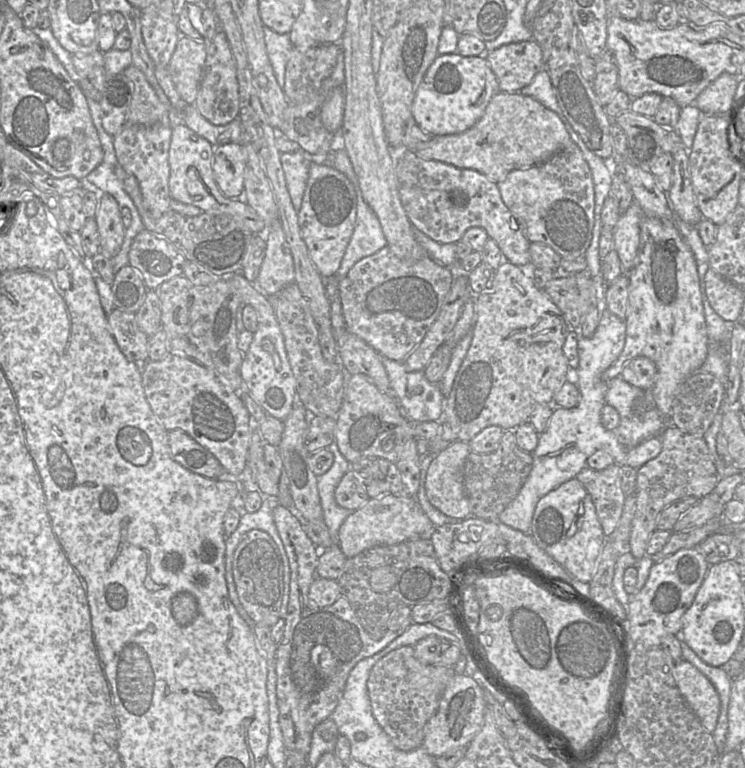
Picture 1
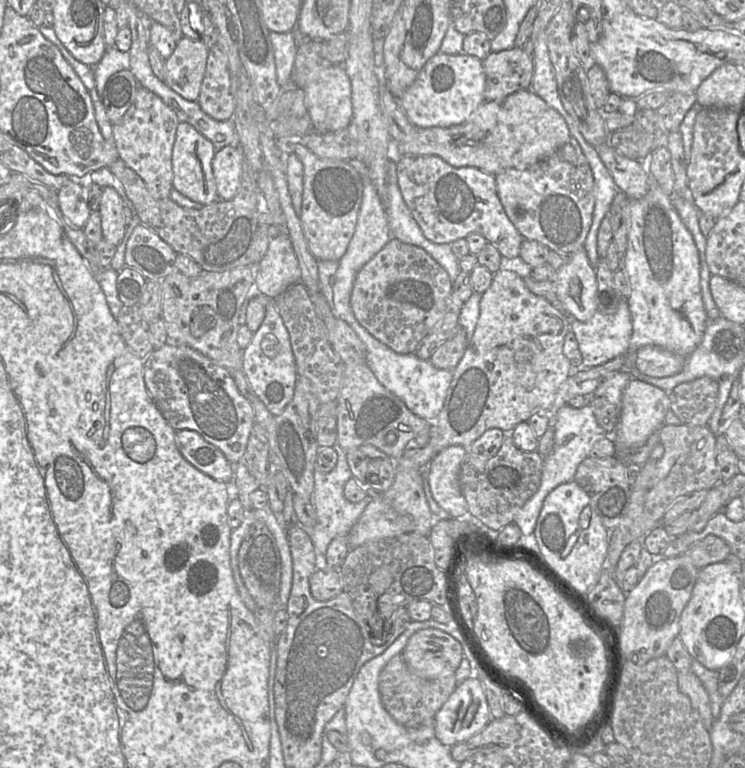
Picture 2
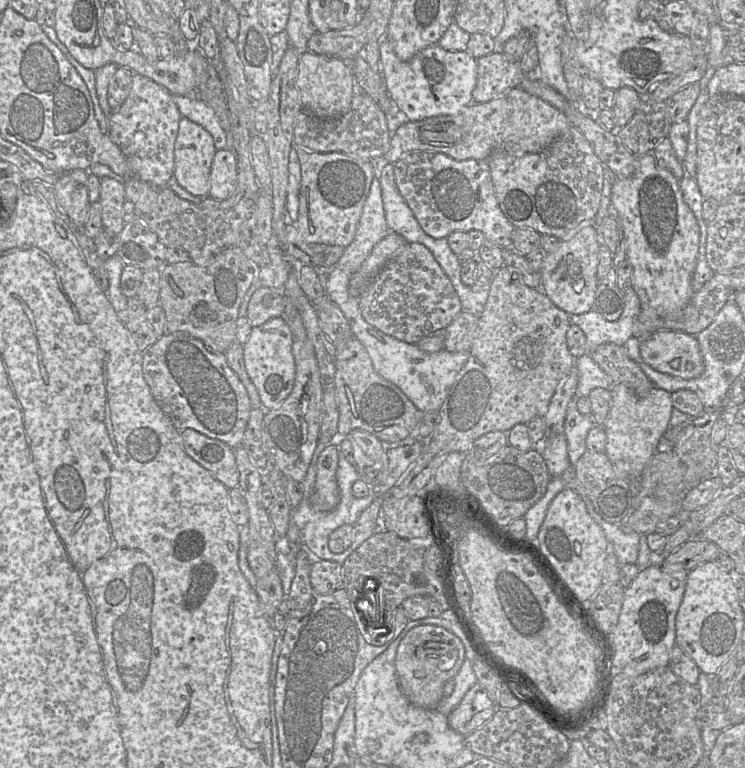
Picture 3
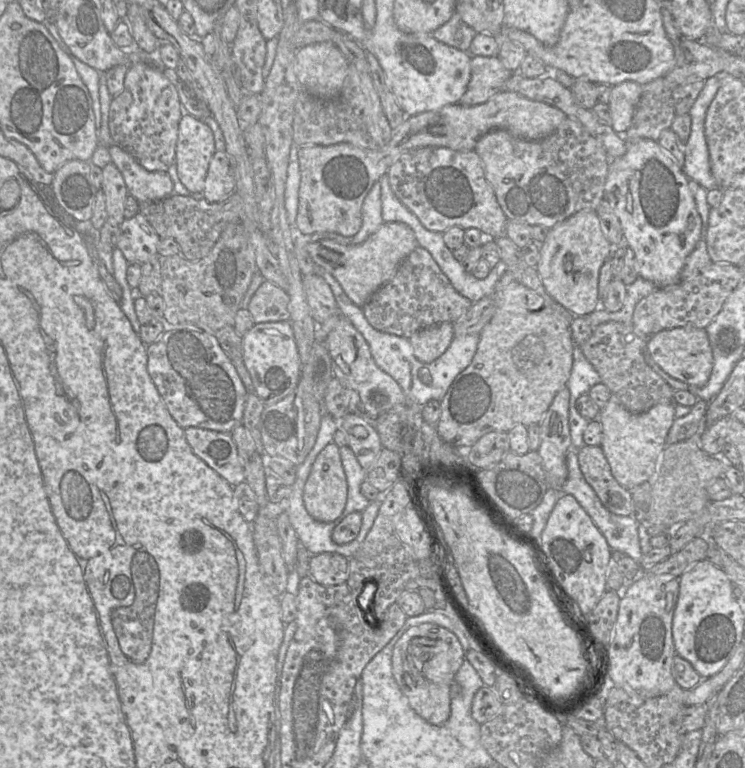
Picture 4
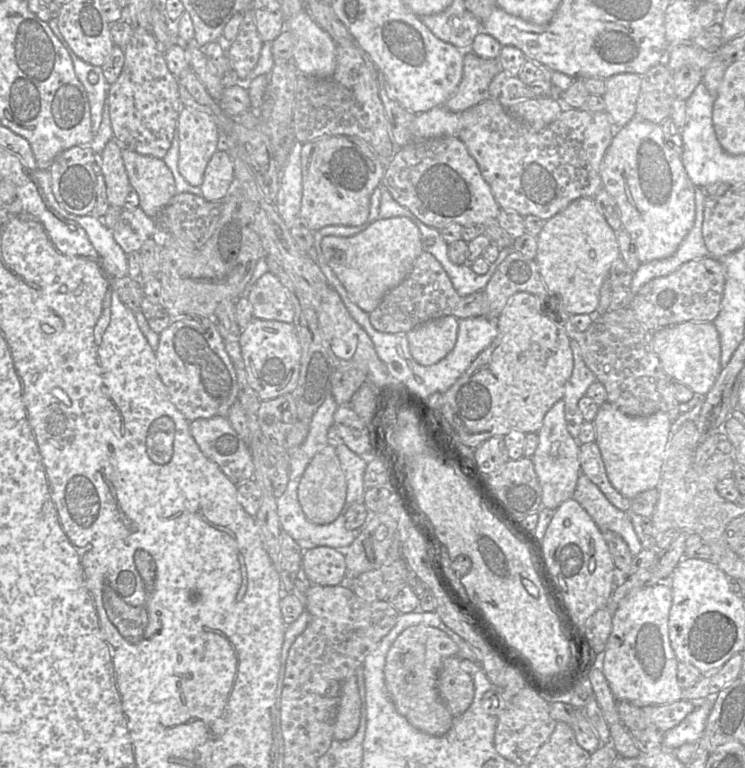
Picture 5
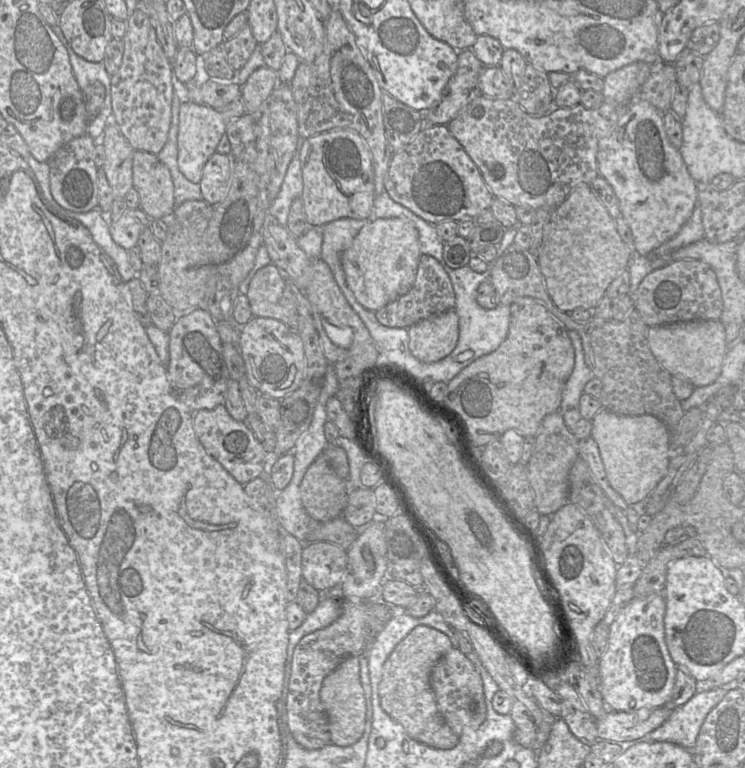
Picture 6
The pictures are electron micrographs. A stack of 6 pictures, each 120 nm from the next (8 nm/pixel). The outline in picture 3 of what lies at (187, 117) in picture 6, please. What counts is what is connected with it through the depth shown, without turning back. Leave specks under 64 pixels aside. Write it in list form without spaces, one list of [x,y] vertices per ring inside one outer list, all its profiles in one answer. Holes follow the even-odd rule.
[[[181,117],[174,143],[173,175],[192,195],[208,197],[215,152],[211,134],[201,125]]]

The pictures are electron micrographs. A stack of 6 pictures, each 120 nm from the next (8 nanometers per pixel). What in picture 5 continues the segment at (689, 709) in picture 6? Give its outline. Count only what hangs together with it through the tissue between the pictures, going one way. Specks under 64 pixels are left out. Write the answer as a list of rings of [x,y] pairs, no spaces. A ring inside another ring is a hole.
[[[710,694],[691,701],[695,708],[679,724],[664,732],[662,743],[665,749],[675,749],[685,743],[697,743],[704,734],[716,695]]]

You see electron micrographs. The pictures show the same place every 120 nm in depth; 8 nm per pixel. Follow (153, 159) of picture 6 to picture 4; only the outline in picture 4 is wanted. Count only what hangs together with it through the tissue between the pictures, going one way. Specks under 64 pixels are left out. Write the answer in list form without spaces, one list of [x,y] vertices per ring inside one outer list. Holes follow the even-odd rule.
[[[116,144],[109,147],[109,153],[124,178],[129,194],[138,202],[161,200],[173,194],[173,181],[167,171],[146,170]]]

